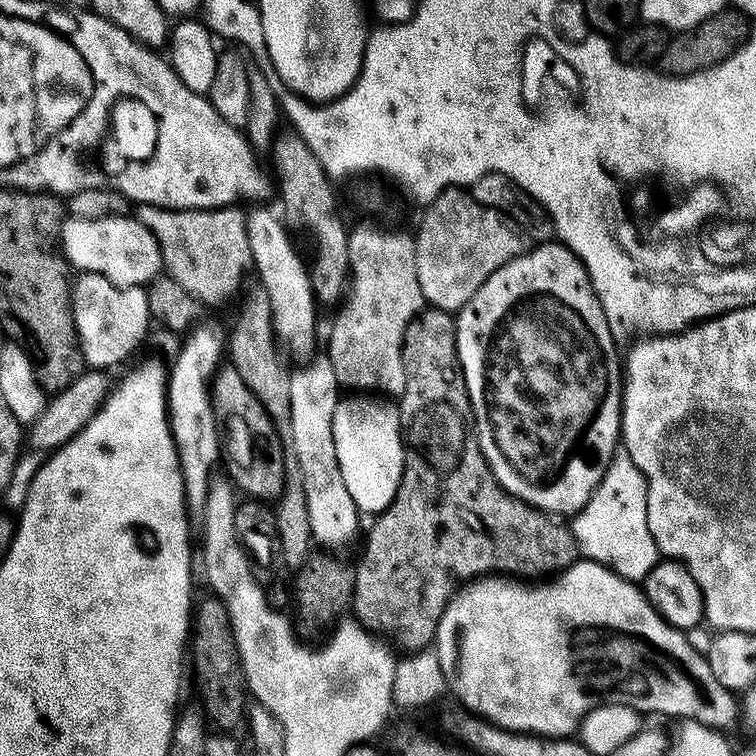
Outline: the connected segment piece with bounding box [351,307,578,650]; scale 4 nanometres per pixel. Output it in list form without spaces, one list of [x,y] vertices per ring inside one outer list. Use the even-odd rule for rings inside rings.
[[[429,307],[404,331],[405,385],[398,394],[400,418],[406,423],[405,441],[416,446],[428,443],[428,453],[424,457],[412,450],[405,453],[403,476],[395,498],[389,508],[373,519],[376,521],[368,532],[360,564],[355,565],[351,607],[355,619],[373,633],[392,632],[404,650],[427,649],[435,641],[438,622],[461,586],[489,574],[544,578],[563,572],[578,559],[576,539],[565,525],[564,528],[560,525],[563,523],[510,495],[493,477],[476,440],[472,407],[455,350],[455,319],[449,312]]]

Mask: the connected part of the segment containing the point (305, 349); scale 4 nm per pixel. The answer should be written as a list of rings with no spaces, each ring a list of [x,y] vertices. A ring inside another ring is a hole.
[[[252,206],[249,207],[252,209],[247,209],[246,212],[246,234],[249,235],[252,251],[250,264],[252,268],[256,267],[256,272],[260,275],[259,287],[267,294],[272,307],[272,325],[276,331],[277,341],[283,345],[289,357],[292,355],[308,358],[317,351],[318,305],[316,297],[312,295],[312,280],[308,276],[305,261],[304,264],[300,261],[300,256],[296,253],[291,238],[288,237],[289,229],[285,227],[277,213],[276,217],[270,209],[264,207],[268,206]]]

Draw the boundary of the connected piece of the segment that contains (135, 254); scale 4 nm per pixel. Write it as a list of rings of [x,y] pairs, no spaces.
[[[132,214],[93,220],[77,216],[65,219],[60,226],[58,248],[77,273],[97,272],[119,288],[147,286],[161,275],[164,267],[159,242]]]

